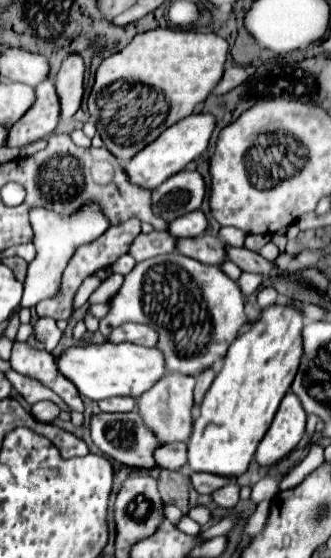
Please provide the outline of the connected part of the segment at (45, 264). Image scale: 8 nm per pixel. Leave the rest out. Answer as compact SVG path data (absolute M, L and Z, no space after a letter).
M85 201L71 213L57 213L49 207L31 207L29 221L31 221L31 227L35 231L33 245L37 249L37 255L29 263L29 269L27 269L25 293L21 299L21 307L33 307L41 299L53 297L59 289L61 275L63 275L69 259L73 257L75 249L85 245L85 243L95 241L97 237L101 237L109 229L109 221L107 221L107 217L97 201Z

